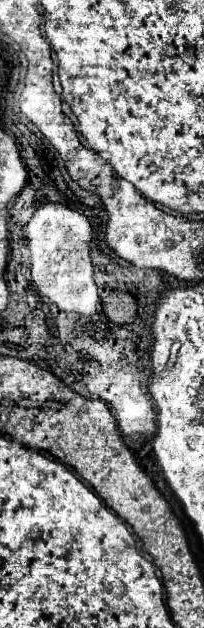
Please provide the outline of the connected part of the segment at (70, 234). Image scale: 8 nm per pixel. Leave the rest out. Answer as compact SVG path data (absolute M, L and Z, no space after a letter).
M63 204L41 206L27 224L27 244L31 252L31 278L39 292L47 296L57 308L91 316L97 310L99 294L93 282L93 264L89 258L91 246L89 220L77 210Z

